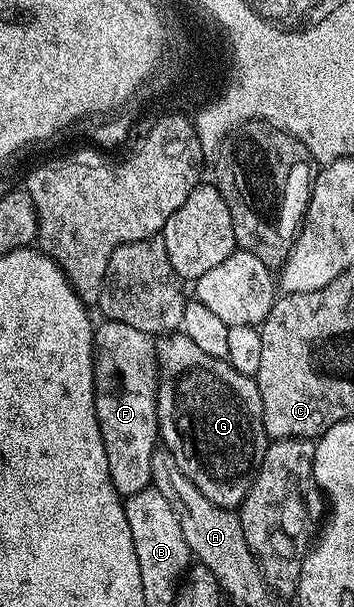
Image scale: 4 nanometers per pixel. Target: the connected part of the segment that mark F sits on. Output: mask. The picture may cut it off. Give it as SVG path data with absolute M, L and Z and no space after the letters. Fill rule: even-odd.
M102 320L93 330L93 394L95 395L95 415L99 419L99 431L103 435L103 447L107 451L107 467L111 471L111 483L115 491L122 498L135 495L135 491L143 491L151 485L151 455L159 447L159 430L157 427L157 383L159 370L157 368L157 354L155 341L152 336L143 331L135 331L135 327L127 323L115 323L114 321Z

